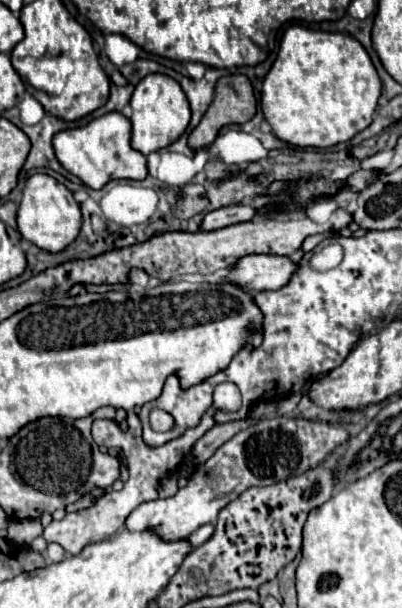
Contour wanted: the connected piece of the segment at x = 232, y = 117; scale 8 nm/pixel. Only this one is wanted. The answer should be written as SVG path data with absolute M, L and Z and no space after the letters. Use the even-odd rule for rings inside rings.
M233 73L233 75L225 75L217 81L217 87L215 87L215 99L211 101L207 113L203 115L201 123L191 131L189 135L189 147L193 151L199 151L199 149L207 149L213 145L213 141L217 139L221 127L225 125L233 125L233 123L247 123L249 119L253 119L257 111L257 101L255 101L255 95L253 95L253 87L249 83L249 79L241 73Z

